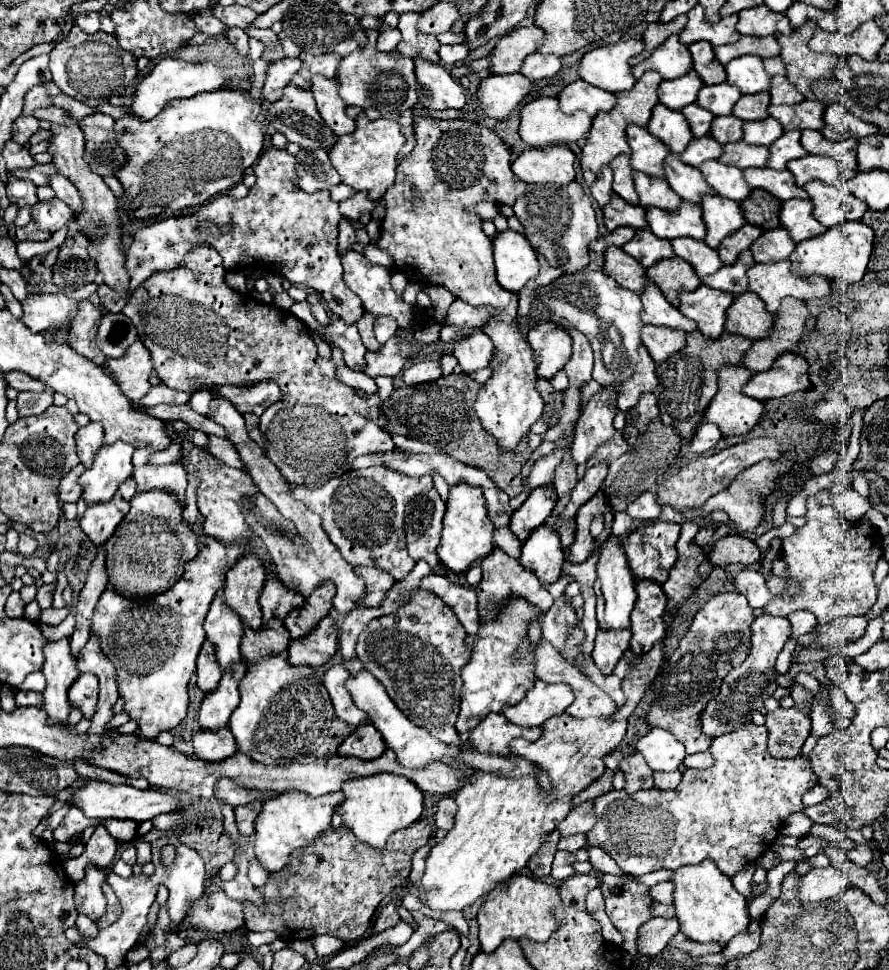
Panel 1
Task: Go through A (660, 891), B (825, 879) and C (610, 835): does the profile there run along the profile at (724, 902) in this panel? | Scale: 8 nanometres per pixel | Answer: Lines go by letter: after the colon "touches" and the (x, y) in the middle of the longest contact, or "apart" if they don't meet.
A: touches (672, 893)
B: apart
C: touches (702, 862)

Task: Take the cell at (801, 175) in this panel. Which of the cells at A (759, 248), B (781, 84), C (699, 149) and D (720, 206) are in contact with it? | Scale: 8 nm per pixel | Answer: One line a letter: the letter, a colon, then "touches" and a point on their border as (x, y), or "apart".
A: apart
B: apart
C: apart
D: apart

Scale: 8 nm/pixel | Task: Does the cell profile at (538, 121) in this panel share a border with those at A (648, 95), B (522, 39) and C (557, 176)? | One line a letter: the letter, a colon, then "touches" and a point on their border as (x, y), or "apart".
A: touches (590, 128)
B: apart
C: touches (548, 146)

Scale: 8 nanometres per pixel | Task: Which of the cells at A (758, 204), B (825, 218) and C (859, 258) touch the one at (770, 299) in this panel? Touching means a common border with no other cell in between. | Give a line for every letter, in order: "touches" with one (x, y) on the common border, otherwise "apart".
A: apart
B: apart
C: touches (815, 275)

